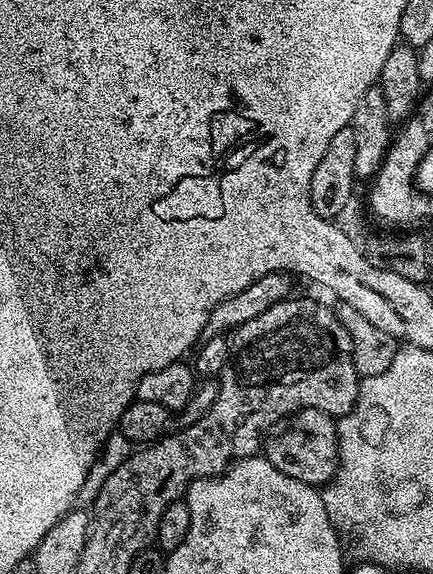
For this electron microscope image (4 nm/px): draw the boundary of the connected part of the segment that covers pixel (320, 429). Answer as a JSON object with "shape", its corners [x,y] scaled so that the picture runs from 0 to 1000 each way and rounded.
{"shape":[[[711,709],[704,716],[684,718],[628,756],[607,767],[605,793],[624,803],[624,810],[633,810],[633,817],[642,817],[642,824],[661,824],[661,831],[723,845],[755,845],[774,834],[785,791],[776,774],[776,730],[769,725]]]}

